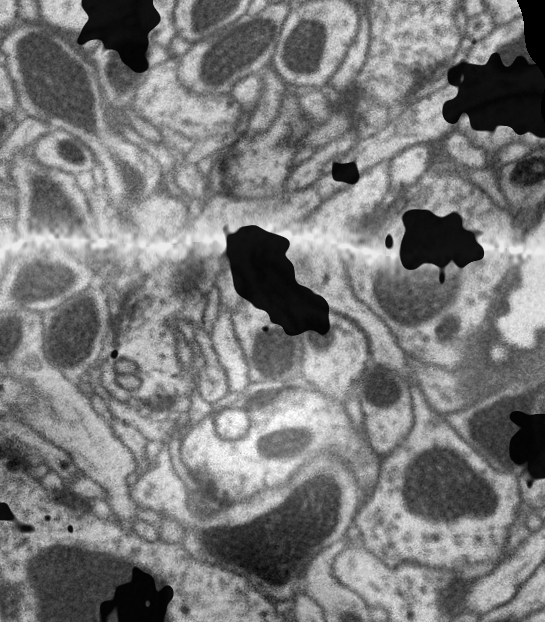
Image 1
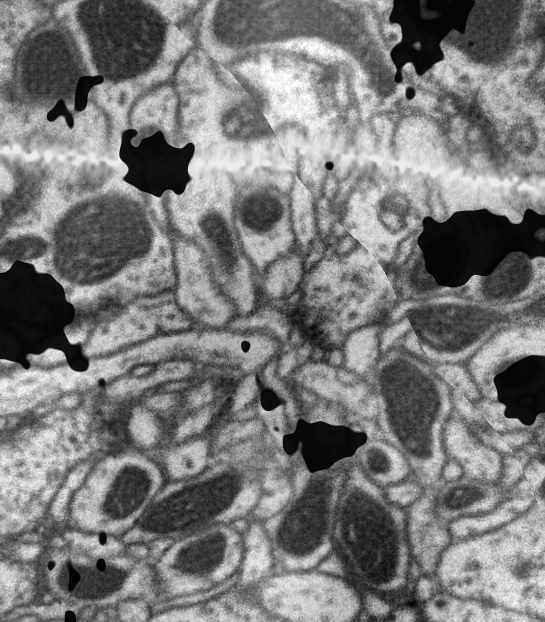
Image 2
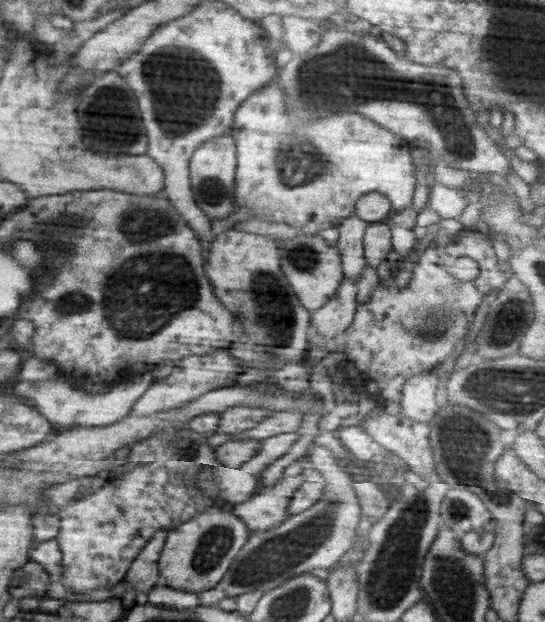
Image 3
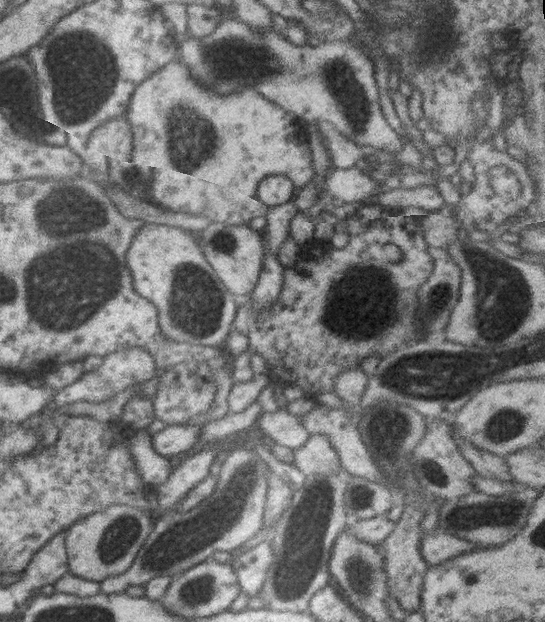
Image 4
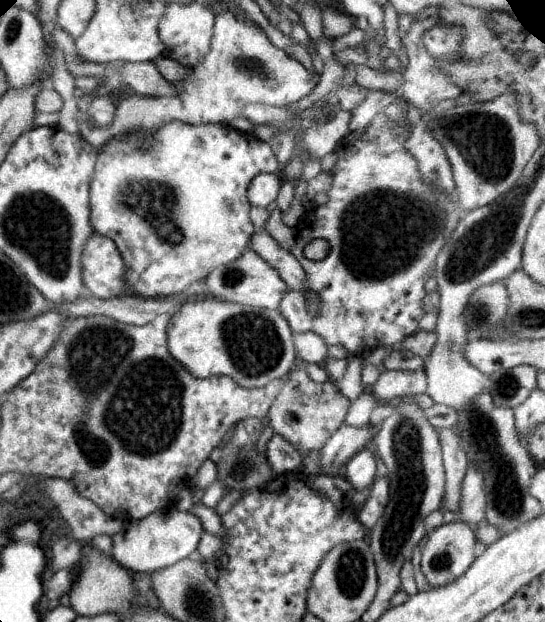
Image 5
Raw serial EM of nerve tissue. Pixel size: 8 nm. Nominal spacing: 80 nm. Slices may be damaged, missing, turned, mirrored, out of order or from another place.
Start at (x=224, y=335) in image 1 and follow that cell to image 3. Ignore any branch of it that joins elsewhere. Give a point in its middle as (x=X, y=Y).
(x=351, y=246)

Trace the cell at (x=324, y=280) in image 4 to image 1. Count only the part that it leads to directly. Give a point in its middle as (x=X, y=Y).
(x=142, y=334)

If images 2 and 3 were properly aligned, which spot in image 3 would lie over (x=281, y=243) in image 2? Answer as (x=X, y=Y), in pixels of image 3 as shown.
(x=330, y=290)

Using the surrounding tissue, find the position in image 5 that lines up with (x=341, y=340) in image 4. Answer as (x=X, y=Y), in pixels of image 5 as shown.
(x=389, y=277)

